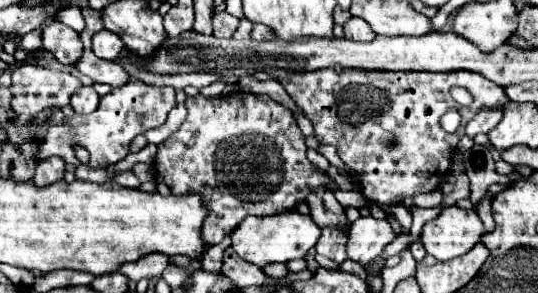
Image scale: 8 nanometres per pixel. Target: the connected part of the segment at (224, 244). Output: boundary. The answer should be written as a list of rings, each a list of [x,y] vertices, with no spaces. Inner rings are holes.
[[[227,235],[220,244],[208,246],[199,260],[204,270],[219,272],[223,264],[223,252],[231,245],[230,236]]]

